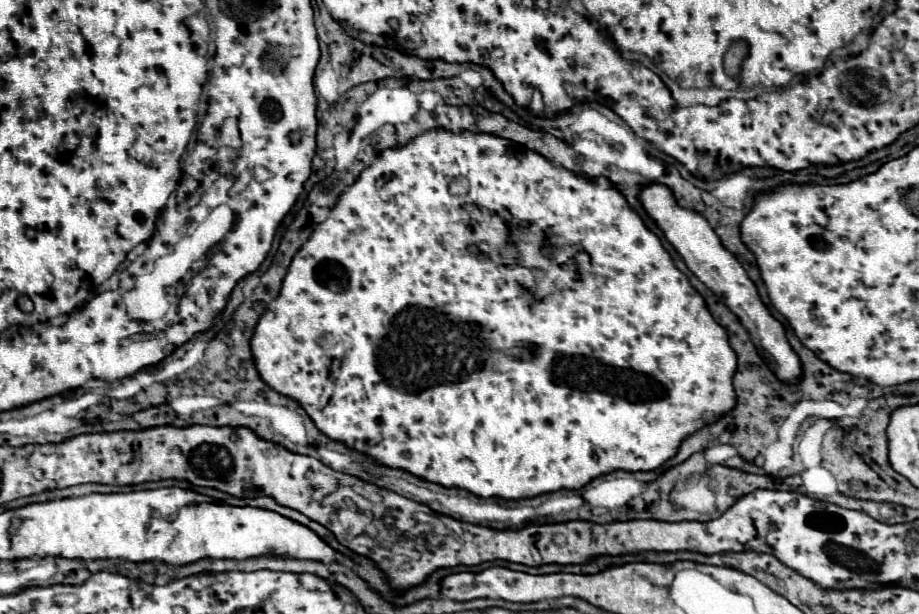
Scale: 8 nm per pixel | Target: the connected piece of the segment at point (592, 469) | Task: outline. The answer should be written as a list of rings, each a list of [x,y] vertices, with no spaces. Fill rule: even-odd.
[[[440,129],[434,133],[418,135],[404,147],[386,149],[382,155],[378,155],[376,163],[370,169],[360,173],[358,181],[352,187],[348,187],[346,193],[340,195],[328,219],[314,229],[312,237],[296,253],[284,277],[278,299],[274,299],[268,305],[266,313],[256,325],[252,337],[252,353],[260,377],[274,391],[296,399],[312,417],[316,427],[322,433],[326,433],[330,439],[344,441],[350,449],[370,455],[380,465],[410,471],[416,477],[422,477],[432,483],[440,483],[444,487],[466,489],[484,499],[486,497],[524,499],[558,489],[580,489],[586,483],[590,483],[594,477],[600,477],[616,469],[652,471],[676,455],[676,449],[680,447],[680,441],[684,437],[712,423],[714,421],[712,415],[720,419],[736,405],[736,393],[732,387],[732,375],[736,371],[736,353],[728,345],[726,331],[710,317],[704,299],[690,287],[686,275],[674,267],[660,239],[646,229],[644,221],[628,207],[626,199],[610,185],[610,181],[604,177],[596,181],[582,179],[566,169],[554,169],[550,161],[546,161],[542,155],[520,149],[512,141],[486,133],[474,135],[468,131],[450,133]],[[456,175],[462,175],[470,181],[470,191],[464,196],[450,195],[448,191]],[[486,213],[498,215],[512,229],[520,227],[526,231],[536,231],[548,223],[548,229],[544,227],[548,235],[540,247],[540,253],[546,257],[542,268],[524,267],[516,263],[500,265],[492,261],[486,253],[482,253],[476,247],[476,243],[468,243],[476,232],[474,229],[484,223]],[[542,281],[552,281],[554,284],[549,283],[547,289],[541,289],[539,292],[551,292],[552,295],[546,295],[538,301],[532,301],[532,295],[529,293],[504,301],[498,299],[498,296],[507,296],[507,291],[515,286],[529,290],[532,285],[538,285]],[[444,317],[480,323],[480,340],[485,346],[484,362],[483,366],[472,375],[468,373],[462,375],[464,361],[460,361],[460,341],[456,333],[452,335],[454,329],[444,329],[444,325],[448,325]]]

